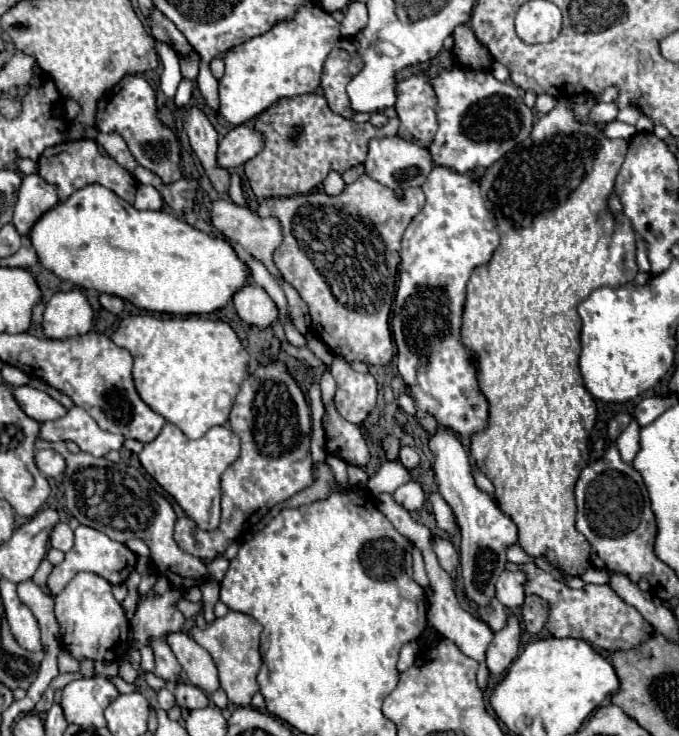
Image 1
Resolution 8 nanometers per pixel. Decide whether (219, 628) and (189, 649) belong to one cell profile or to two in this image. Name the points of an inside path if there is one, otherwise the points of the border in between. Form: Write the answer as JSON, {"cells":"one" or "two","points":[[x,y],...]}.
{"cells":"two","points":[[190,634],[192,639],[198,645],[204,647],[212,656],[218,668],[221,688]]}

